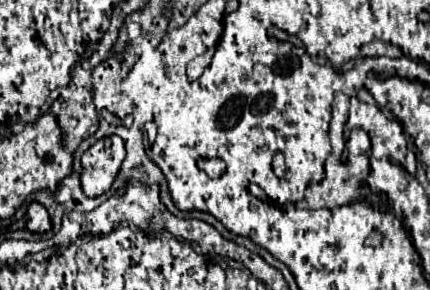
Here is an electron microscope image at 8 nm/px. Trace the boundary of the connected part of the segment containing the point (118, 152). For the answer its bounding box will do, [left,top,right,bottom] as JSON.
[80,135,126,197]

